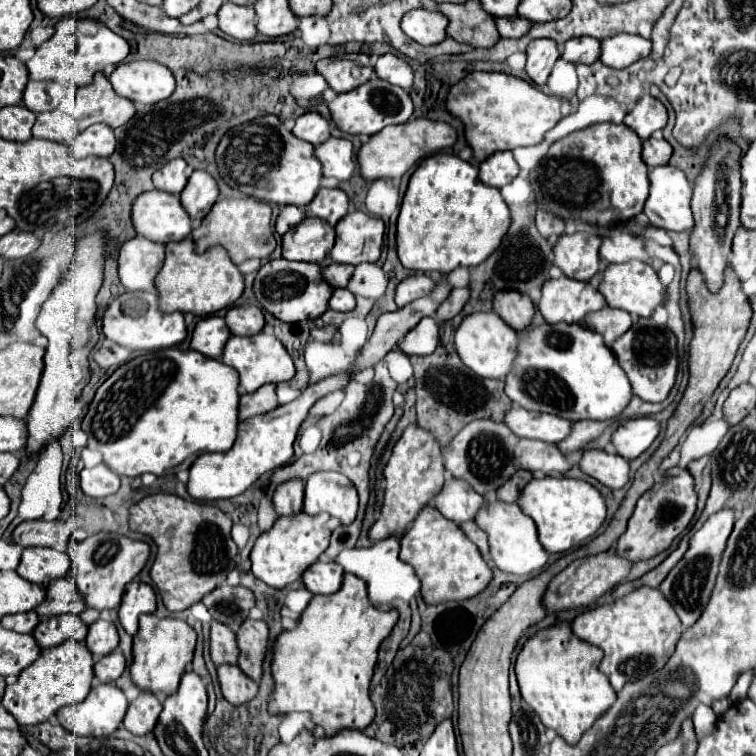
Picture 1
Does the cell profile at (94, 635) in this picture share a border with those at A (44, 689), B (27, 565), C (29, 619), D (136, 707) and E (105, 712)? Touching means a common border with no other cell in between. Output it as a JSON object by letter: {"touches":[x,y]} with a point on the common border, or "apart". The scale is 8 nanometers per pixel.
{"A":{"touches":[89,650]},"B":"apart","C":"apart","D":"apart","E":"apart"}

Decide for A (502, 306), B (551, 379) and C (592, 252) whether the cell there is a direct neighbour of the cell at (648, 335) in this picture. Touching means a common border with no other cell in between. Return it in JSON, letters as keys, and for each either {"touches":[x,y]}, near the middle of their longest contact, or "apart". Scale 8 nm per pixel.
{"A":"apart","B":{"touches":[622,369]},"C":"apart"}

